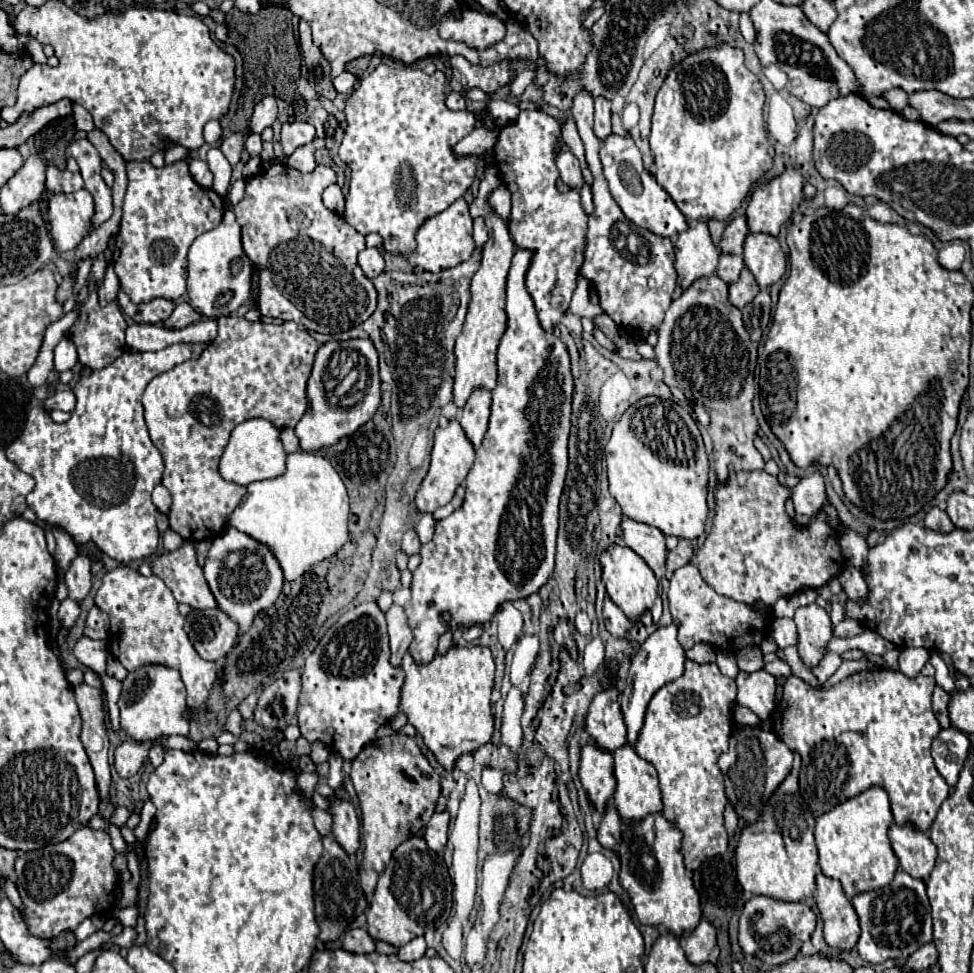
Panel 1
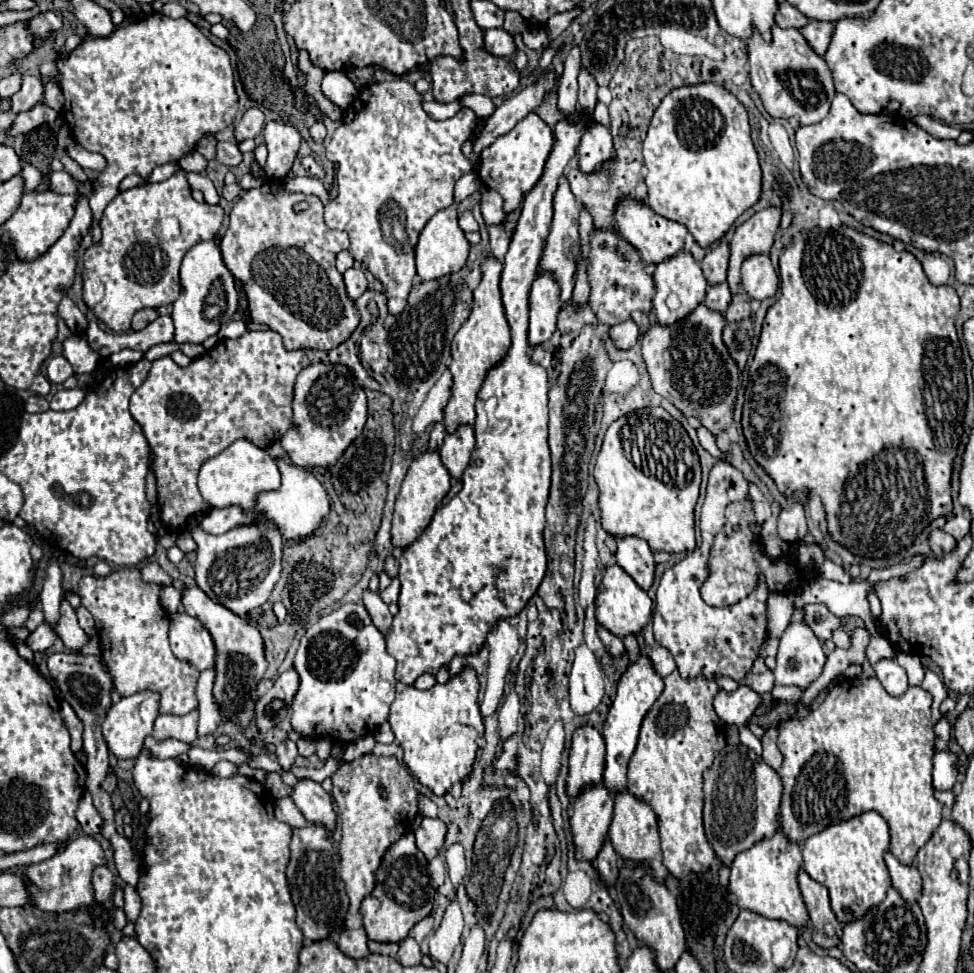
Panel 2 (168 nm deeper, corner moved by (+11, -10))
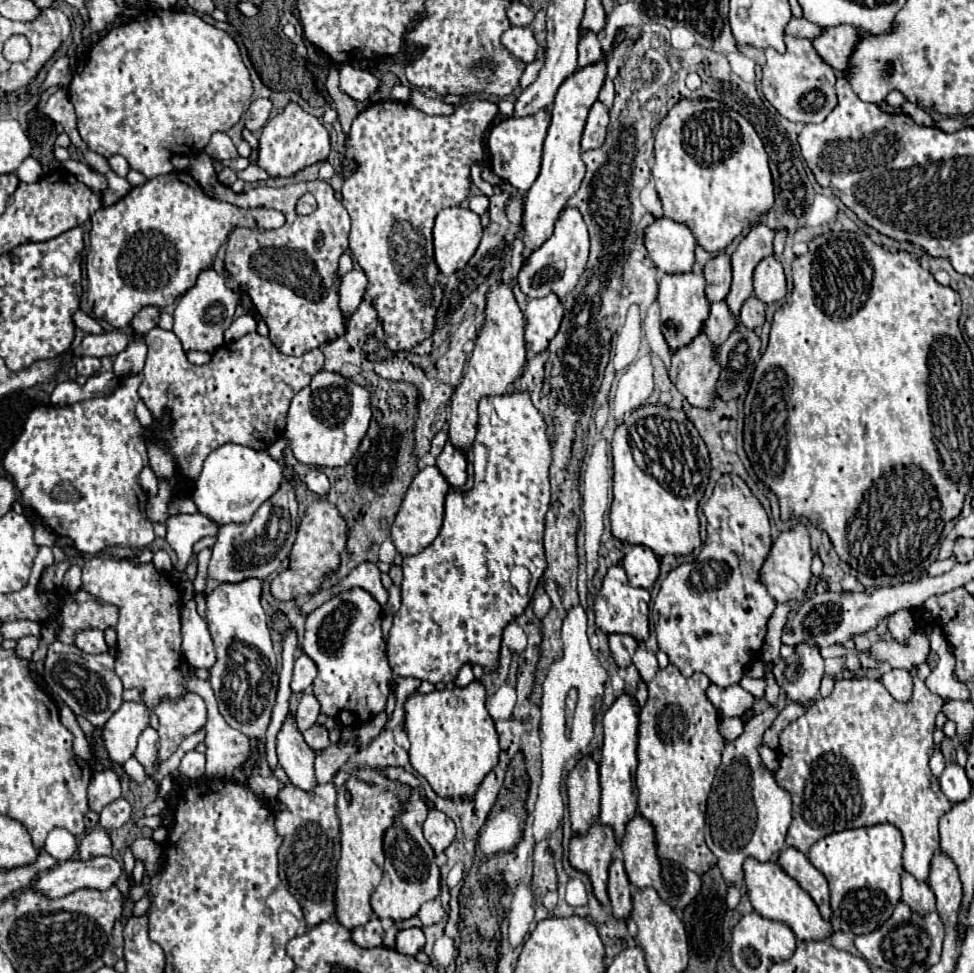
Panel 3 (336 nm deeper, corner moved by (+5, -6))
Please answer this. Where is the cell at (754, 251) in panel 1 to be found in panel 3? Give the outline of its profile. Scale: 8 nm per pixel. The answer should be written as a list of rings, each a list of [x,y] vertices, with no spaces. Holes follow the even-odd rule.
[[[766,256],[754,270],[754,296],[764,304],[778,302],[786,296],[786,280],[782,264],[774,256]]]

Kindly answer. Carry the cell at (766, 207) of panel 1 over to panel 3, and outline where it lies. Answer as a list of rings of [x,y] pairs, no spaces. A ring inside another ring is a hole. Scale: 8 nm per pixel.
[[[756,224],[752,230],[742,238],[736,252],[732,254],[732,288],[726,296],[730,310],[738,316],[746,298],[752,296],[752,272],[756,264],[772,254],[772,240],[774,230],[766,224]]]

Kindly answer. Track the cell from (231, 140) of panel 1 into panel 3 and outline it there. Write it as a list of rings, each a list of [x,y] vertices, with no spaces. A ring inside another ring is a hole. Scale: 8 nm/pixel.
[[[258,98],[250,104],[250,108],[244,114],[244,126],[250,132],[258,132],[270,118],[270,110],[272,110],[272,102],[268,98]]]

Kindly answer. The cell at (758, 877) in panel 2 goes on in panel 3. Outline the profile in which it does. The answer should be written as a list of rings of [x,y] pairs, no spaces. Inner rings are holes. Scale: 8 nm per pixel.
[[[746,858],[744,884],[748,888],[748,898],[760,916],[788,924],[794,930],[798,940],[824,940],[824,938],[828,938],[828,934],[832,930],[830,922],[822,920],[818,906],[814,904],[810,894],[806,890],[802,890],[802,886],[794,878],[790,878],[776,860],[774,862],[772,860],[760,862],[754,858]]]

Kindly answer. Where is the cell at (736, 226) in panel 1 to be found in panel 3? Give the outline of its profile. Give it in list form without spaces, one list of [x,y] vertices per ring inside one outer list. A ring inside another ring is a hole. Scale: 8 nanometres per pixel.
[[[720,252],[704,266],[704,278],[706,278],[706,298],[710,302],[724,300],[730,290],[732,280],[732,268],[730,268],[730,256],[726,252]]]

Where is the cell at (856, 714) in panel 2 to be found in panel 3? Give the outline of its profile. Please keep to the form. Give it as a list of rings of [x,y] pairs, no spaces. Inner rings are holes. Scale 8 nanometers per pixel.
[[[916,666],[909,672],[914,683],[914,694],[908,702],[894,700],[880,680],[838,680],[836,690],[828,698],[812,702],[804,716],[780,732],[782,754],[780,768],[774,772],[774,776],[776,782],[792,794],[794,802],[794,818],[786,836],[786,846],[798,848],[806,854],[816,840],[832,832],[890,822],[902,832],[904,838],[904,870],[908,870],[916,880],[928,878],[930,858],[940,848],[938,822],[952,806],[942,794],[940,784],[928,766],[928,760],[934,754],[932,734],[936,714],[940,712],[944,700],[926,688],[924,680],[917,676]]]

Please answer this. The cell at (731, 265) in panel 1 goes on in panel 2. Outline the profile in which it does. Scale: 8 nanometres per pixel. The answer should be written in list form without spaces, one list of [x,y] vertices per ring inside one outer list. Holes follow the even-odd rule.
[[[726,282],[708,288],[706,300],[704,300],[704,306],[708,310],[714,310],[714,312],[724,314],[726,308],[728,308],[728,304],[730,304],[730,290],[728,290],[728,284]]]

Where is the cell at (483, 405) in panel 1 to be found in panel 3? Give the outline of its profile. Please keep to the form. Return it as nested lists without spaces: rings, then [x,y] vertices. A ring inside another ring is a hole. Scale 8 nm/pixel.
[[[446,442],[442,454],[436,458],[436,466],[440,468],[440,472],[446,476],[446,480],[450,482],[450,486],[462,486],[468,478],[466,474],[466,452],[456,448],[452,442]]]

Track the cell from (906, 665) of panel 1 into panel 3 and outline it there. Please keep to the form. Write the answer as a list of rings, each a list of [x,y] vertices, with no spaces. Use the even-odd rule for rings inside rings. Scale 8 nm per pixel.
[[[892,668],[890,672],[882,674],[882,684],[886,690],[898,700],[898,702],[908,702],[912,696],[912,676],[908,670],[902,668]]]

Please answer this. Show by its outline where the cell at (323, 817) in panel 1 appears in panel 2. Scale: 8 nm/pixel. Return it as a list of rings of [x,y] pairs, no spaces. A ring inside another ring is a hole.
[[[284,796],[284,798],[278,798],[276,800],[276,808],[274,808],[274,816],[286,824],[290,824],[292,828],[304,828],[306,818],[302,816],[302,812],[296,808],[296,804],[292,804],[292,798],[290,796]]]

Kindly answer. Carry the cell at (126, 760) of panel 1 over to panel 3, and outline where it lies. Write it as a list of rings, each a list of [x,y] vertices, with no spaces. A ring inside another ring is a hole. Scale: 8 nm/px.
[[[114,770],[96,772],[92,778],[92,790],[88,790],[90,808],[100,812],[106,804],[120,798],[120,780]]]

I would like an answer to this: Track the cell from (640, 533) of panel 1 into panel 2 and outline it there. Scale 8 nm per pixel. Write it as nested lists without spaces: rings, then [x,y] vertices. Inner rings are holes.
[[[634,536],[618,538],[618,550],[616,550],[616,562],[618,566],[642,588],[648,590],[654,580],[654,554],[650,546]]]

